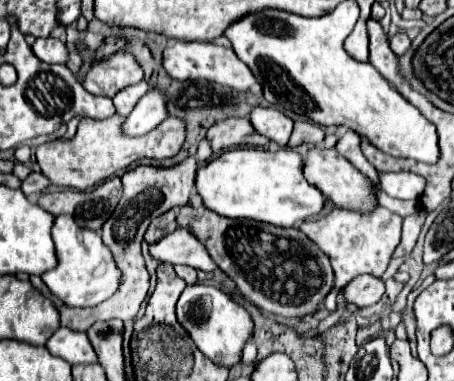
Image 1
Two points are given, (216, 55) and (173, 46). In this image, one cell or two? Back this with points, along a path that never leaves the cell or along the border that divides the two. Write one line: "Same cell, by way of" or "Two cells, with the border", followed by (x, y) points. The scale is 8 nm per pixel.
Same cell, by way of (196, 51)

